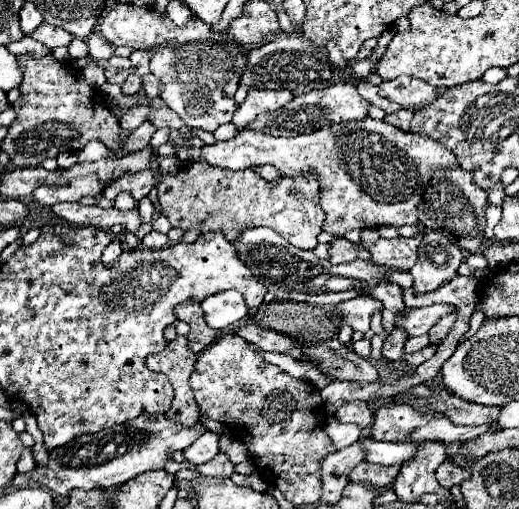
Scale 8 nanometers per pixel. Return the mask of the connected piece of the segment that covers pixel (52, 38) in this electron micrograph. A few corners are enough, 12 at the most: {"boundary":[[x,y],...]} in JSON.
{"boundary":[[43,23],[35,33],[35,41],[49,49],[67,47],[73,35],[55,25]]}

